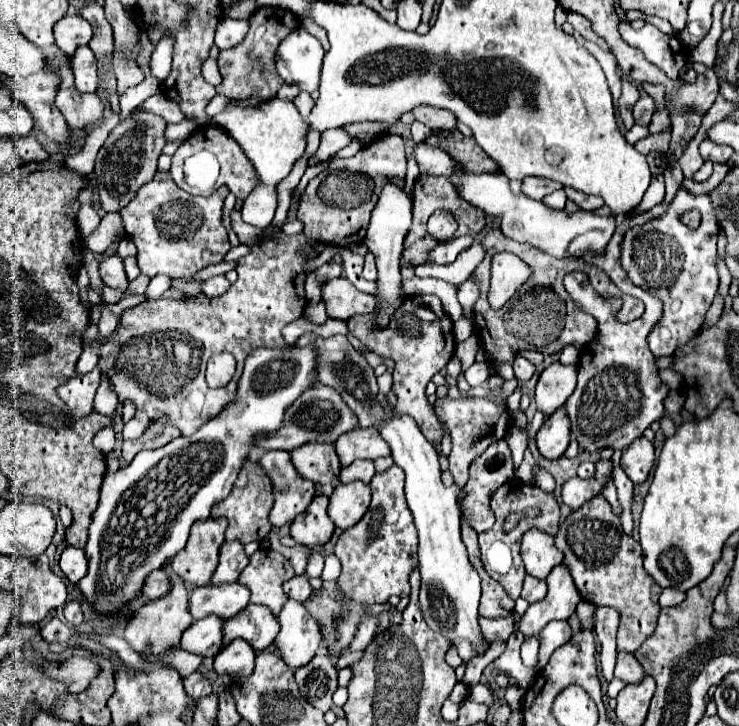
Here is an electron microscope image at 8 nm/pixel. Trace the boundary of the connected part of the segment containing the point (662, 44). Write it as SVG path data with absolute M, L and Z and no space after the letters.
M621 21L619 25L619 33L625 35L625 41L631 47L637 47L645 53L645 57L657 65L659 69L663 69L671 79L679 77L679 71L687 65L687 57L689 53L681 49L681 63L675 57L671 45L669 45L669 35L661 33L655 25L645 25L641 29L633 29L629 23Z

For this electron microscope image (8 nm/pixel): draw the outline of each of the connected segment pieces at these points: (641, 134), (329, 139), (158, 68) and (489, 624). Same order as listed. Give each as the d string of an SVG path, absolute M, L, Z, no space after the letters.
M633 125L627 133L625 133L625 139L629 141L629 143L637 143L639 139L645 139L649 135L649 129L647 127L643 127L643 125Z
M343 127L325 131L325 133L321 135L321 145L319 145L317 153L309 159L309 165L315 165L315 163L319 163L319 161L325 161L329 155L333 155L333 153L337 153L339 149L347 147L353 139L355 139L355 137L349 135Z
M165 35L165 37L157 43L157 47L155 47L155 51L153 51L153 57L151 57L151 71L153 71L153 75L155 75L161 83L163 83L163 79L165 79L171 71L174 43L175 37L173 37L173 35Z
M511 615L507 619L485 619L479 617L479 627L481 633L485 635L487 641L507 641L507 637L519 627L519 615Z

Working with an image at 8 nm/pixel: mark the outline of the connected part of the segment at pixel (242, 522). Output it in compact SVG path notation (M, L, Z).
M245 459L245 467L241 469L241 475L237 477L237 483L233 485L233 491L229 493L227 499L223 499L221 503L217 503L217 507L213 507L211 515L213 517L227 517L229 519L229 527L225 531L225 541L241 541L241 543L251 543L251 541L261 541L269 529L269 511L273 507L273 485L269 475L265 475L265 471L261 471L259 463L253 459Z

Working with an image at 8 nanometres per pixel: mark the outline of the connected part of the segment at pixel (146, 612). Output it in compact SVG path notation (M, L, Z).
M169 571L169 581L173 583L173 587L169 589L169 595L145 603L135 613L135 619L129 623L129 627L125 629L125 639L137 653L143 653L147 643L151 643L151 653L163 653L167 647L179 645L179 639L181 639L185 627L189 627L193 623L193 617L189 615L189 603L187 603L189 593L185 589L185 583L181 581L181 577L173 575L173 571Z

